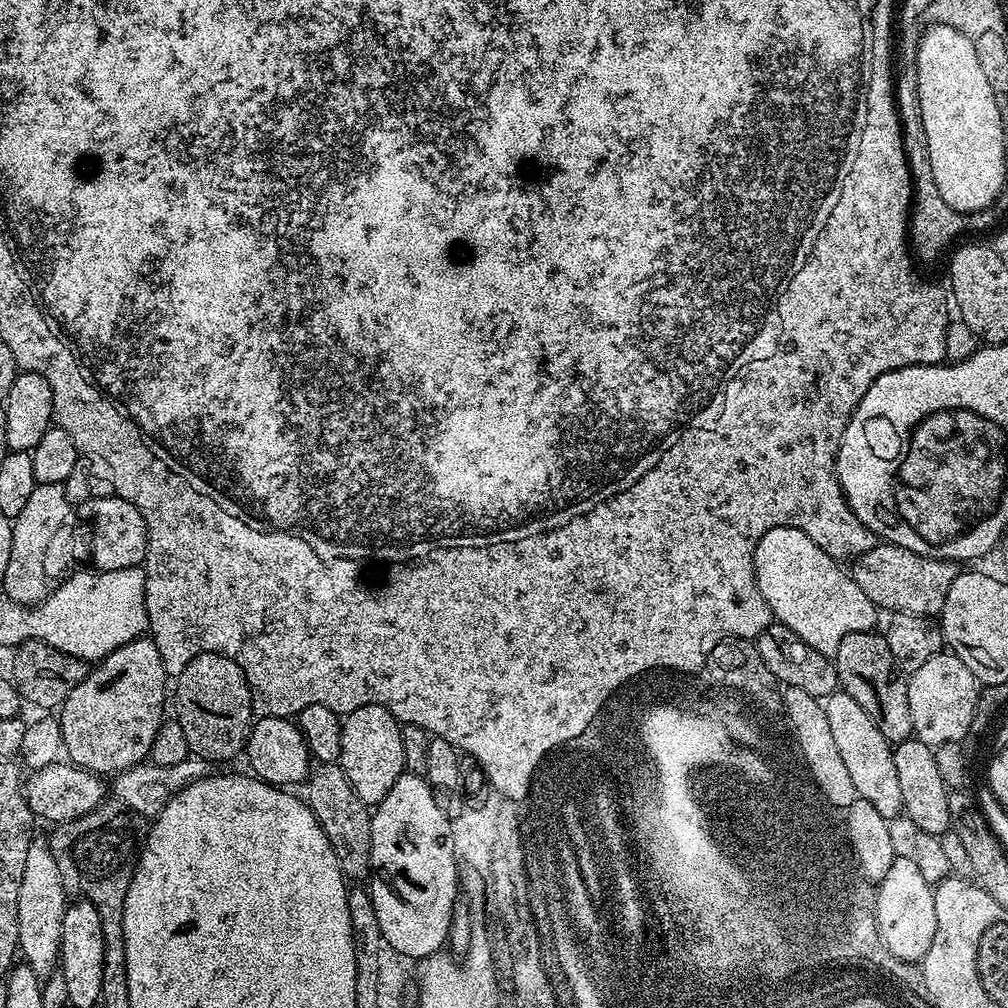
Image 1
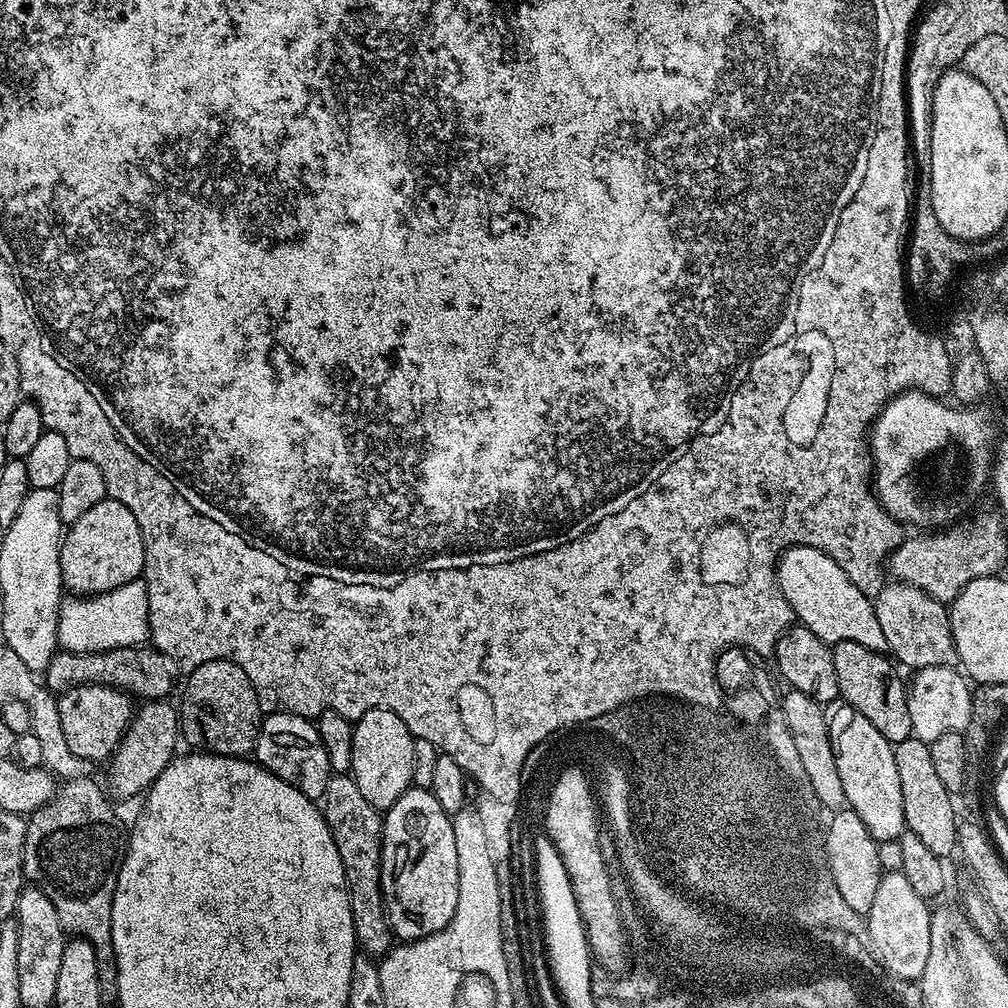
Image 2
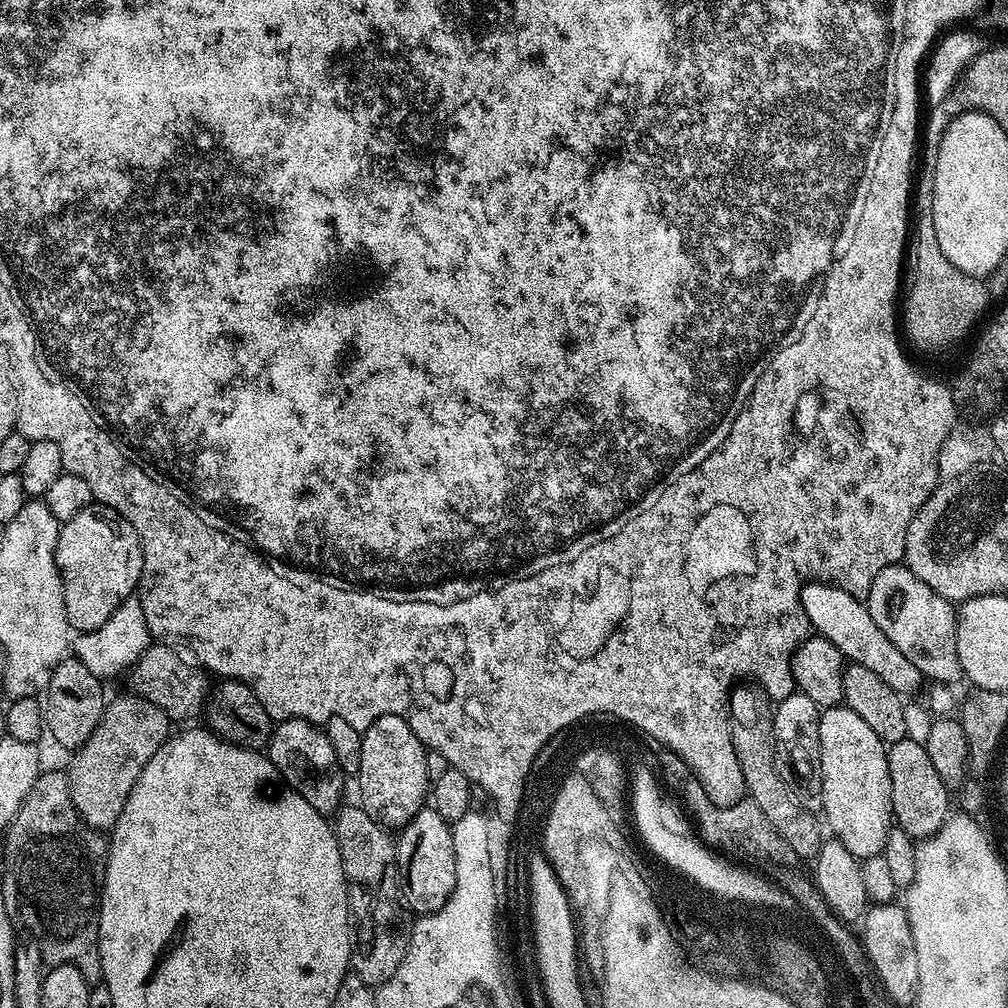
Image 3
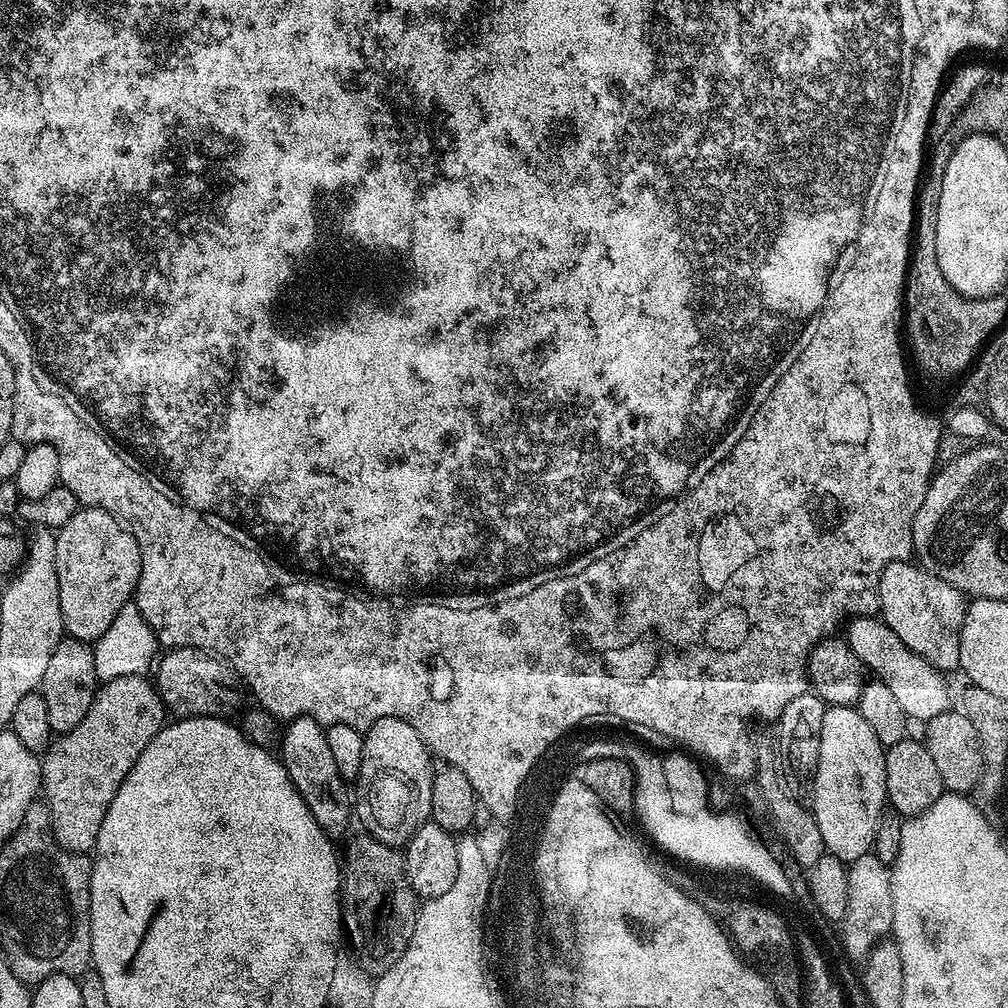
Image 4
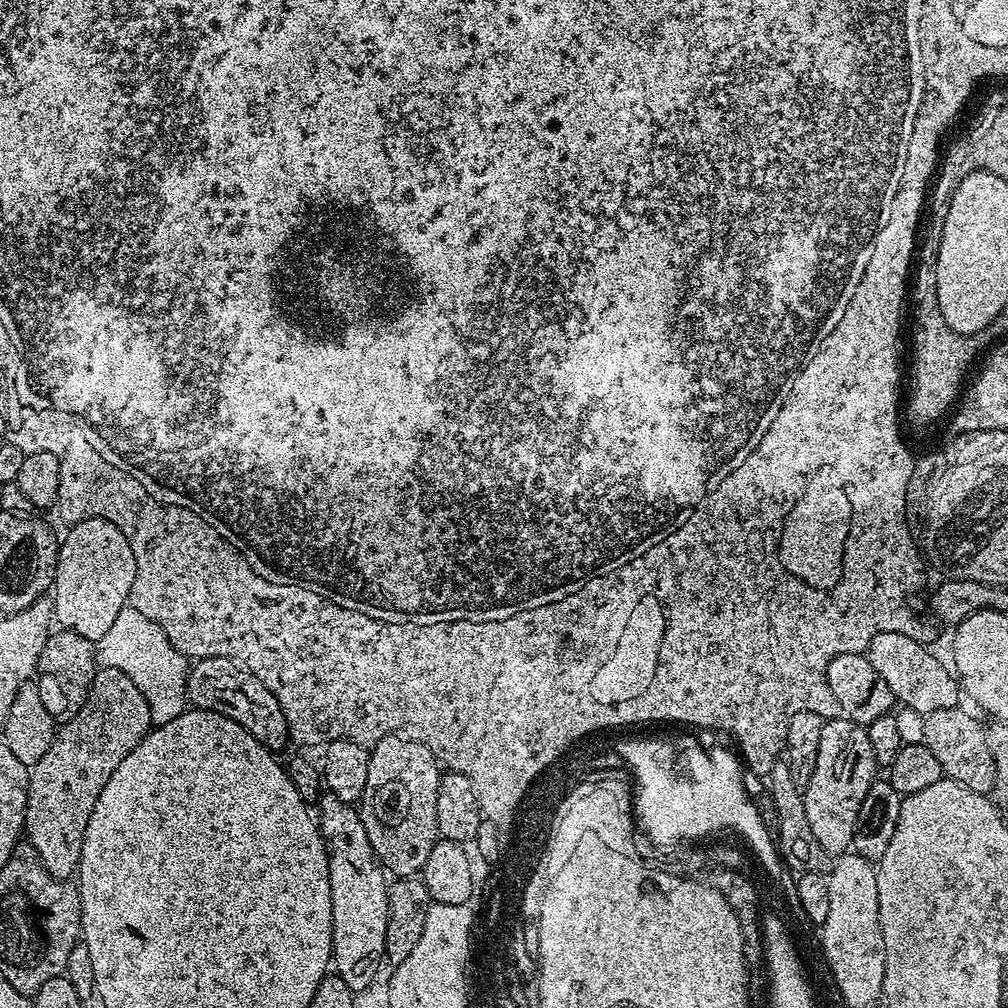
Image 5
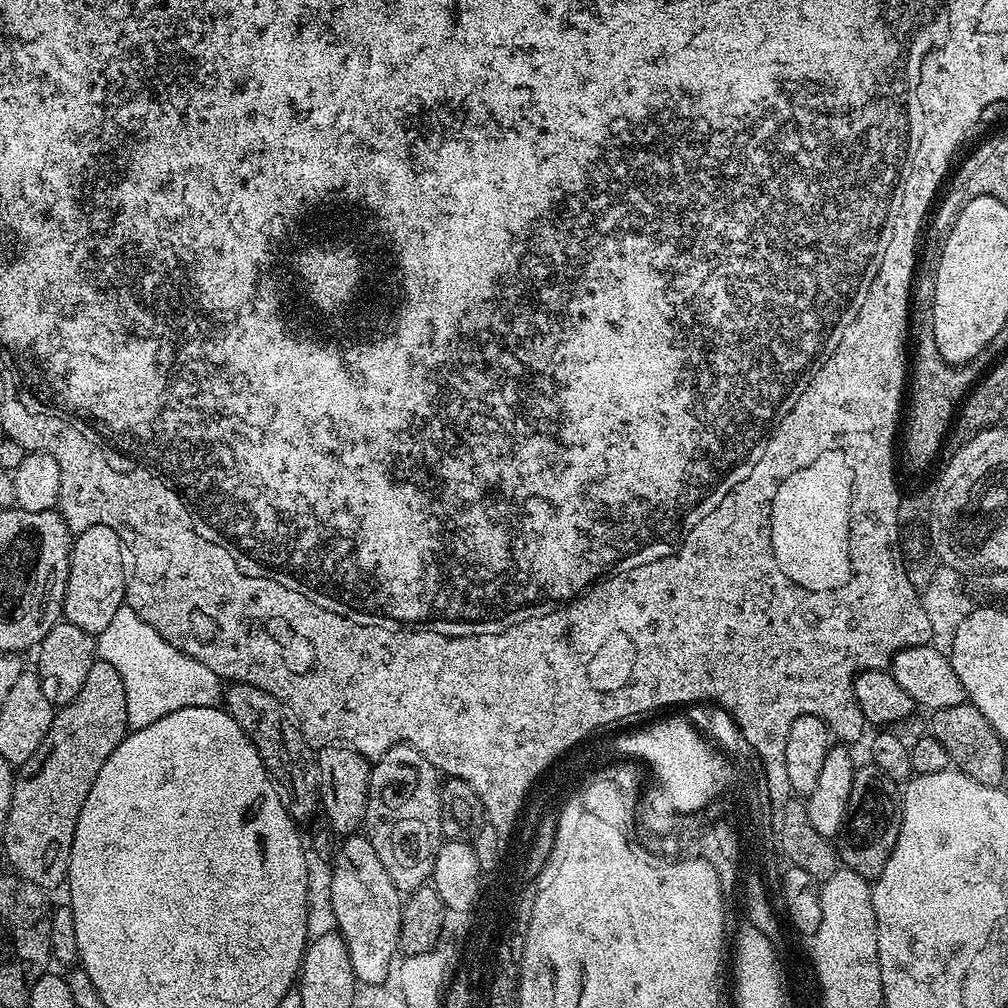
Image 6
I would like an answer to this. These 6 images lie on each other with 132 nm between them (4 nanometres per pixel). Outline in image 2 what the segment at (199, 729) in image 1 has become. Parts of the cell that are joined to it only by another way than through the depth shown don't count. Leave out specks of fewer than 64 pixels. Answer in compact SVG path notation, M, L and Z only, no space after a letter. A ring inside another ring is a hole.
M216 659L191 669L188 676L182 704L178 706L183 741L187 741L190 744L188 746L193 749L210 752L217 756L251 755L256 749L264 713L260 708L253 683L246 677L245 671L229 660Z

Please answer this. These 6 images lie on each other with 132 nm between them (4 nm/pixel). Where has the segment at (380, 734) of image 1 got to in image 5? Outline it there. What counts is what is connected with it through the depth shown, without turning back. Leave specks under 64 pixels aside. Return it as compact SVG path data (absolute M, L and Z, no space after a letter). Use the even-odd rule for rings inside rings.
M381 735L372 745L366 790L359 798L358 811L377 861L393 877L412 878L423 873L426 858L430 858L438 839L438 782L442 768L425 744L399 735Z

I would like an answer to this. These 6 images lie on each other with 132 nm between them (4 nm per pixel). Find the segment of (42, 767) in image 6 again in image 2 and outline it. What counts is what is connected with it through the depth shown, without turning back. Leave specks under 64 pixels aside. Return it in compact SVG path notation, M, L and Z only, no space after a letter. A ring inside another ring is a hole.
M160 698L141 703L135 709L132 719L128 721L124 735L120 737L116 751L112 753L110 763L107 765L109 766L107 787L110 792L112 787L113 797L121 796L124 800L130 799L131 796L139 797L141 793L151 788L158 774L162 774L164 767L177 755L176 739L178 742L182 736L181 723L177 709L164 703L168 702Z

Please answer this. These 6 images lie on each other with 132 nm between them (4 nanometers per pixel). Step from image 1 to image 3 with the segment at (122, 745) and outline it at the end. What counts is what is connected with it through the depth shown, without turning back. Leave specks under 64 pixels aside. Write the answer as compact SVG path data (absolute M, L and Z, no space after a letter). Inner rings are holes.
M65 658L54 670L46 695L42 700L47 735L53 736L64 748L75 750L83 746L94 734L106 707L106 695L101 677L90 674L86 666L75 658Z

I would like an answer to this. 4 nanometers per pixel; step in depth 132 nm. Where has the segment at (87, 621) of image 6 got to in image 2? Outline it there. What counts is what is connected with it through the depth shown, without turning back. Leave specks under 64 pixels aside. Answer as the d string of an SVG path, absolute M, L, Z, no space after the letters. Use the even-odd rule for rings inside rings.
M105 498L98 502L82 518L67 525L60 541L60 565L65 589L80 598L100 596L118 586L126 586L126 582L141 579L144 539L138 518L117 500Z

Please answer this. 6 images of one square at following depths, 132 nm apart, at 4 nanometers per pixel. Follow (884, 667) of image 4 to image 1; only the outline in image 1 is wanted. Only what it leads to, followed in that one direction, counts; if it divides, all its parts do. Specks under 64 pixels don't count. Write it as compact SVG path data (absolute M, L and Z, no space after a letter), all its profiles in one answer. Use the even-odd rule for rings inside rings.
M786 526L766 530L756 547L754 566L758 590L762 590L762 598L766 598L773 617L822 654L835 657L838 642L846 634L870 632L877 627L876 604L802 530Z

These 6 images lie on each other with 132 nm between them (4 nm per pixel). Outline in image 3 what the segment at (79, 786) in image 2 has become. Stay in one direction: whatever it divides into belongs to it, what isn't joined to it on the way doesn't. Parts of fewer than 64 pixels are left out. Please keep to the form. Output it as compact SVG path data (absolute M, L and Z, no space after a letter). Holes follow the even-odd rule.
M41 771L40 777L34 782L34 786L30 790L30 794L26 794L26 798L22 802L22 806L18 810L18 814L14 818L14 822L8 827L4 840L4 896L2 902L6 906L8 916L12 919L13 925L29 928L32 932L40 935L38 945L43 956L45 965L55 966L57 964L72 964L78 970L82 970L82 974L90 982L96 982L101 979L100 975L100 889L104 886L104 868L108 864L108 846L109 841L104 840L99 831L89 828L83 820L80 819L76 812L76 807L72 801L72 790L68 783L67 775L62 771L48 772Z

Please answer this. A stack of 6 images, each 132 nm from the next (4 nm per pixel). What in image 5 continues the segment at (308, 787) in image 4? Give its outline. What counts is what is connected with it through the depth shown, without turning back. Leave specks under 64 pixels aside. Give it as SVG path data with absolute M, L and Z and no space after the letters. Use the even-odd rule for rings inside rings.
M331 794L321 795L318 801L318 809L320 808L320 816L318 812L318 823L320 825L320 837L324 840L324 848L328 851L328 869L330 870L330 902L332 903L332 963L335 975L342 978L342 982L346 982L346 986L350 986L352 993L364 992L374 983L377 983L378 975L376 971L380 968L380 960L385 959L384 947L386 946L386 926L388 925L388 886L389 881L384 880L386 872L378 863L374 854L374 846L370 846L370 838L366 838L366 826L362 826L362 818L359 811L353 805L342 802L336 796Z

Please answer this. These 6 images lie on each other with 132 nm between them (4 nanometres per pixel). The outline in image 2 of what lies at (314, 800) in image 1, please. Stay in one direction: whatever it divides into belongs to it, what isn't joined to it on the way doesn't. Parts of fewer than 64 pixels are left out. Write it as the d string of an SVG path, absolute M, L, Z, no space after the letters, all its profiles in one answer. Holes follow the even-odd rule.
M336 774L329 780L328 791L322 800L322 811L324 820L332 828L332 837L338 846L348 879L357 945L373 958L383 957L393 947L394 937L392 924L388 920L389 909L384 903L384 891L380 888L381 813L370 806L366 798L362 798L362 790L358 790L348 774Z

